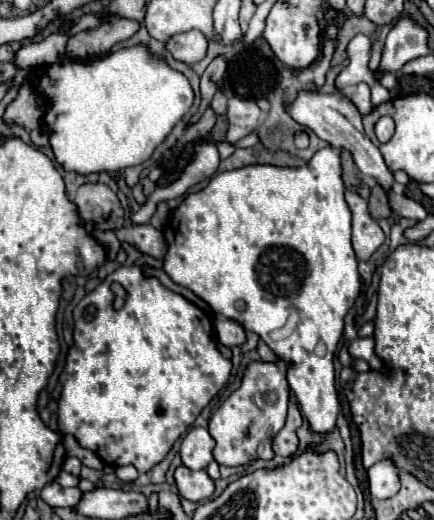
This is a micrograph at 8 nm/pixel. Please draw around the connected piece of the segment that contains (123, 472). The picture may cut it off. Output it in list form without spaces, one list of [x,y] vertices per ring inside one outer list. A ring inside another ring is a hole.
[[[125,465],[125,467],[117,467],[117,477],[125,483],[133,483],[139,477],[139,473],[133,465]]]

